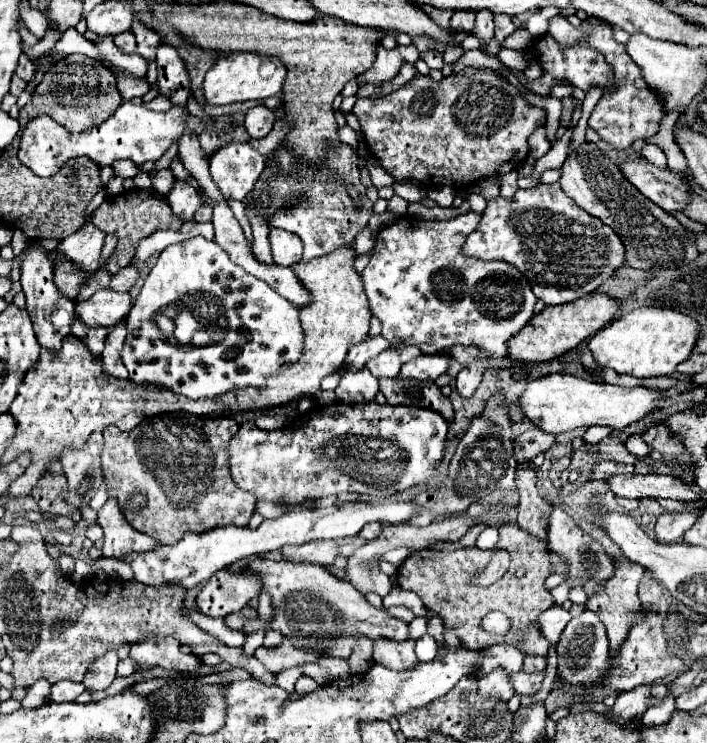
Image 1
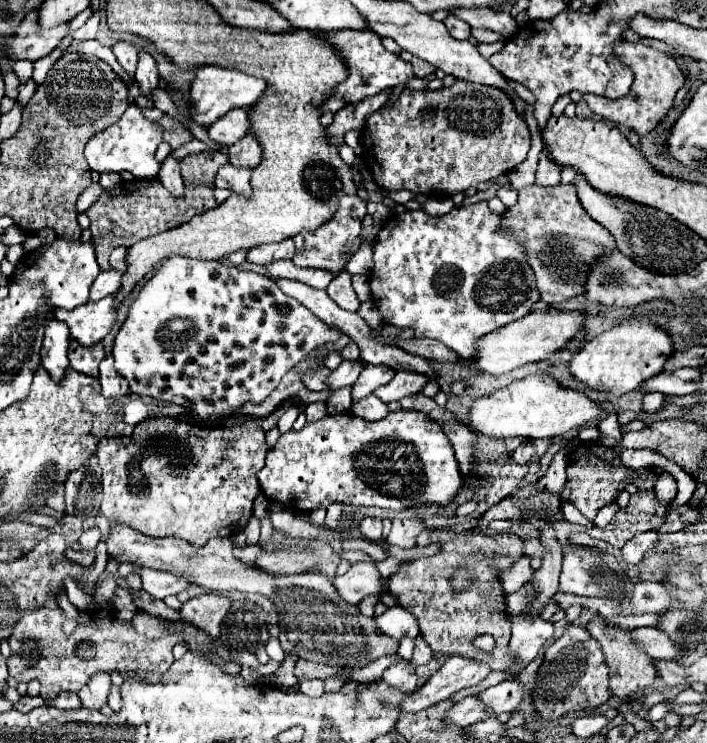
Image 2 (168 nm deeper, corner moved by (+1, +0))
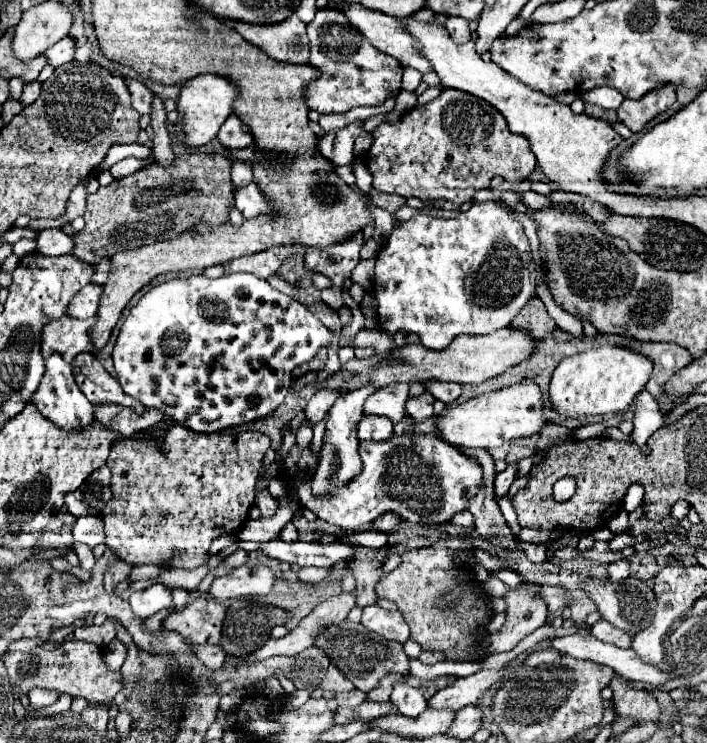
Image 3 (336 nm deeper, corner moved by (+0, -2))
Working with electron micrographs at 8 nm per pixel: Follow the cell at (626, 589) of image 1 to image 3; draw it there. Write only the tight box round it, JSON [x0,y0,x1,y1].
[611,676,661,724]

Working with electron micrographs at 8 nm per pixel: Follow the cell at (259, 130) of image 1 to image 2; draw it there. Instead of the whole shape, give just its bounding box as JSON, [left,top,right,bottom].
[228,132,262,166]

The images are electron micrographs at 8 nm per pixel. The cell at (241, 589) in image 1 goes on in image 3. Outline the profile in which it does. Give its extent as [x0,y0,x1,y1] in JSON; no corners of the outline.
[163,598,225,644]

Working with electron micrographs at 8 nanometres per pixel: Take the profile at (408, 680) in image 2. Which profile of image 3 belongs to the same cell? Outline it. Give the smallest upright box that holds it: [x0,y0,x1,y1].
[391,682,427,718]

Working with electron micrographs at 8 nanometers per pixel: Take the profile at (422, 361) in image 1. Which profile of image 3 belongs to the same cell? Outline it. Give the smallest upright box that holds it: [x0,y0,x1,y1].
[363,384,409,424]

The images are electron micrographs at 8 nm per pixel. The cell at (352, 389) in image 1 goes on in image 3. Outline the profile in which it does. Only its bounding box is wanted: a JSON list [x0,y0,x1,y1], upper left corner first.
[359,416,393,440]

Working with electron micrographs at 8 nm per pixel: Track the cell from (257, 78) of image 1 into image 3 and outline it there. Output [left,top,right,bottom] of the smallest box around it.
[177,74,237,148]

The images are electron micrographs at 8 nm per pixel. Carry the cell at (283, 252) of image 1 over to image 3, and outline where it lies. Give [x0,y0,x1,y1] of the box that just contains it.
[223,246,293,280]

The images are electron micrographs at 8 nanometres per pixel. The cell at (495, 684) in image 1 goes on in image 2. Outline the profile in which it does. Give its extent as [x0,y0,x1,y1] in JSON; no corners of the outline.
[446,694,492,726]

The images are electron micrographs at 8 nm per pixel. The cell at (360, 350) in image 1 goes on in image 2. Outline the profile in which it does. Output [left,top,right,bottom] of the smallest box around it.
[328,360,366,390]

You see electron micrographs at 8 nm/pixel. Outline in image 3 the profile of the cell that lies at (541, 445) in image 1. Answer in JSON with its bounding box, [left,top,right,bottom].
[495,464,515,500]

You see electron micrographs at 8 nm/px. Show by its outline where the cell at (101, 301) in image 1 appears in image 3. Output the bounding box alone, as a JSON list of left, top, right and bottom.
[41,316,97,362]

